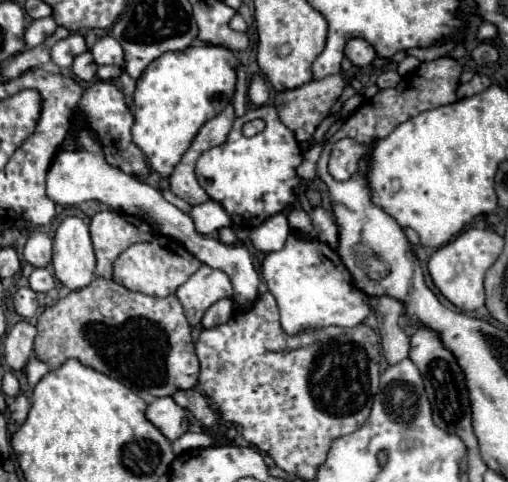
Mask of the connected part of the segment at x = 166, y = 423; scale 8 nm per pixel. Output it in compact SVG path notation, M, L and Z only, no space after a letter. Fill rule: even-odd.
M155 398L147 406L145 416L169 440L175 440L183 432L187 432L187 416L185 416L185 410L173 398Z

